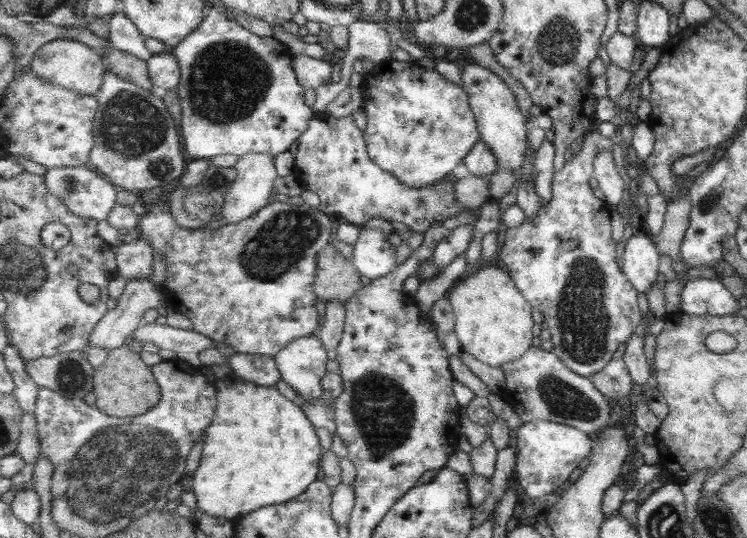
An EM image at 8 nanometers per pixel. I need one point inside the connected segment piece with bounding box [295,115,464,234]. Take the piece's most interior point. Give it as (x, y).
(332, 160)

